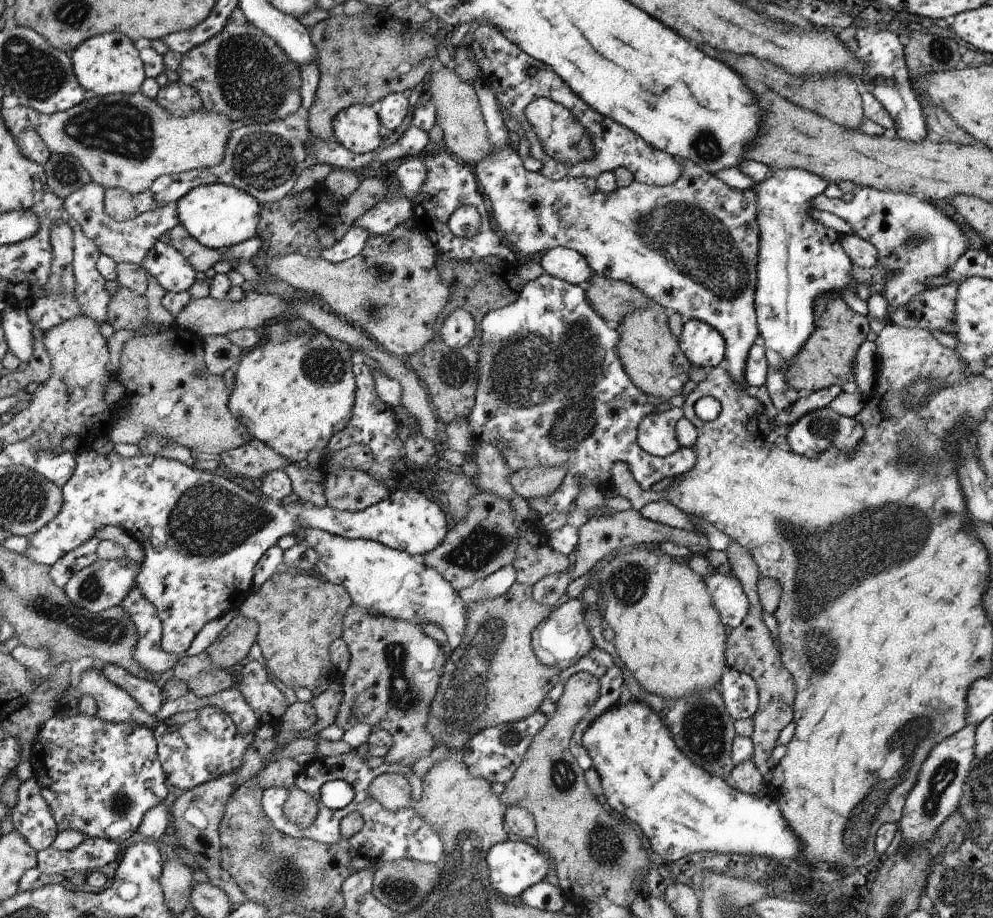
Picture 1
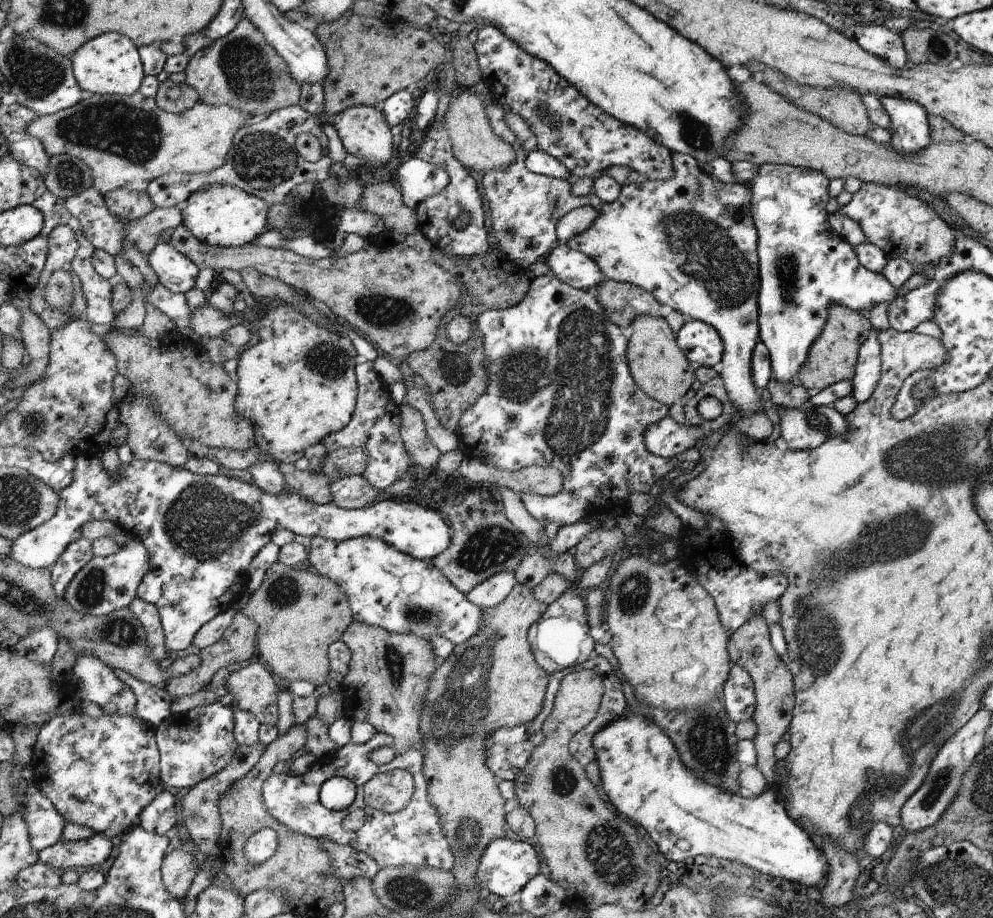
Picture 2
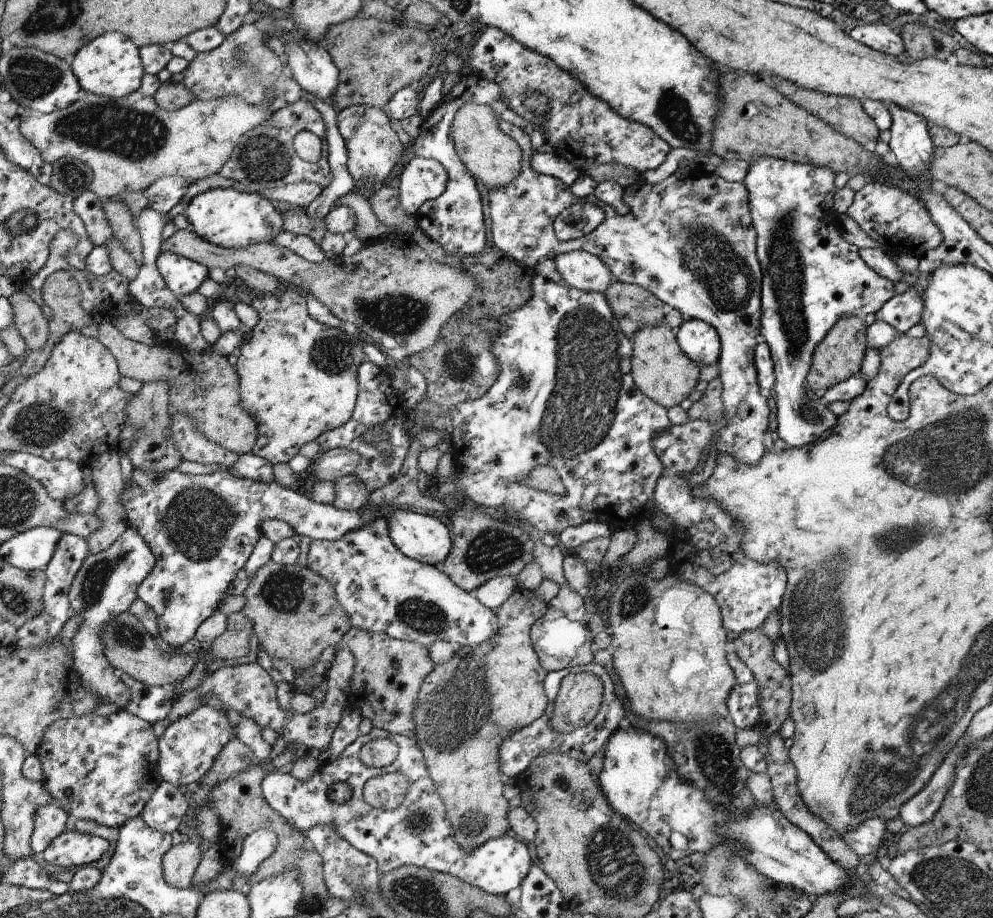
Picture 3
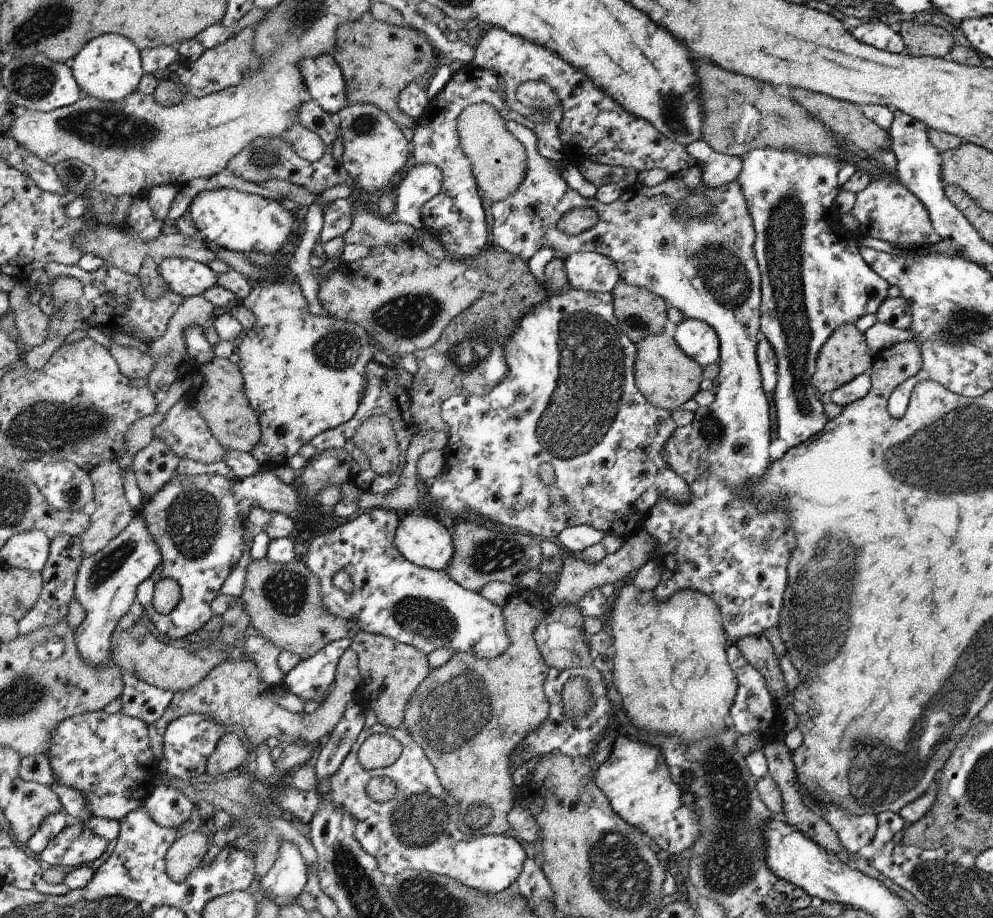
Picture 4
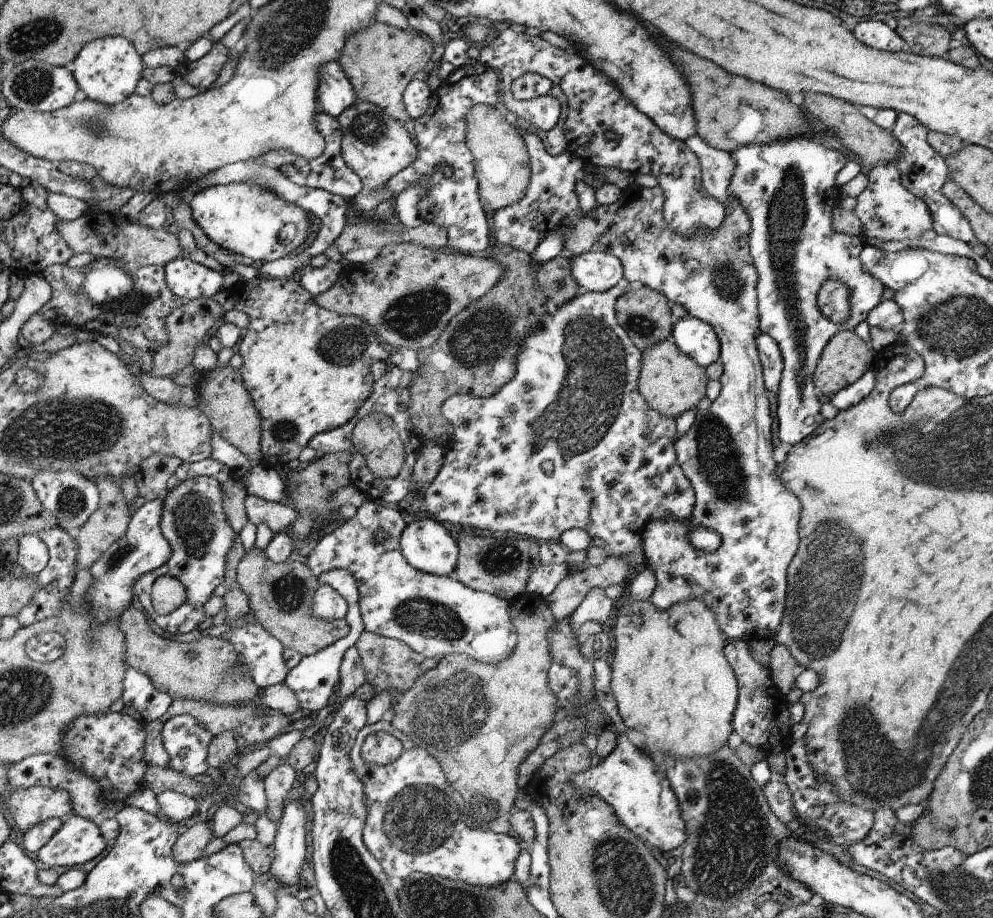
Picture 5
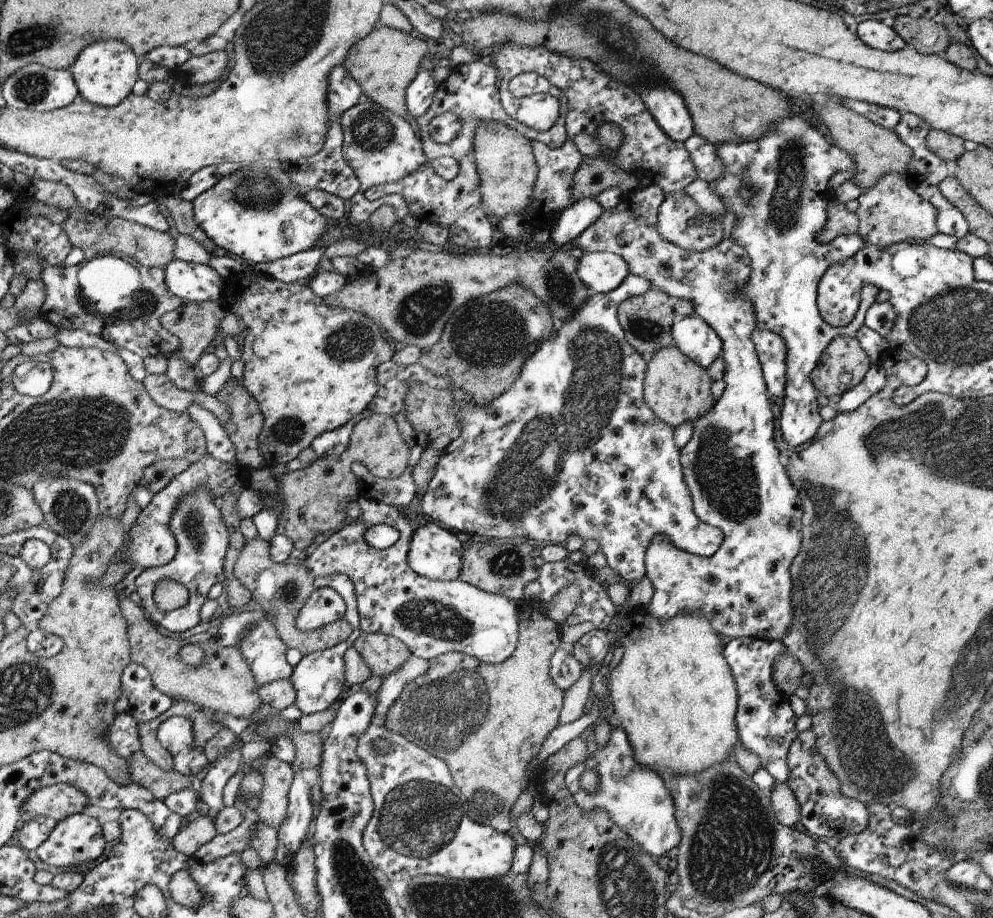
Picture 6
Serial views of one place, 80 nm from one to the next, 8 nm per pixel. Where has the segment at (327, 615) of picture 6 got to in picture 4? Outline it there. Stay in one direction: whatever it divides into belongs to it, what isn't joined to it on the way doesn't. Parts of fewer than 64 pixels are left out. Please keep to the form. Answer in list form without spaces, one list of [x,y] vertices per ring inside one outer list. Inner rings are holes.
[[[379,508],[361,510],[354,518],[336,527],[334,531],[310,539],[304,563],[313,573],[320,576],[322,603],[328,613],[348,620],[353,617],[360,631],[381,634],[407,645],[414,645],[414,648],[421,649],[425,654],[446,647],[453,652],[472,651],[481,657],[491,659],[508,650],[510,638],[503,607],[494,604],[476,591],[462,588],[462,585],[459,585],[445,569],[437,571],[410,562],[395,544],[400,516],[401,513],[393,510]],[[339,570],[344,570],[350,575],[353,582],[351,594],[343,592],[332,583],[334,574]]]

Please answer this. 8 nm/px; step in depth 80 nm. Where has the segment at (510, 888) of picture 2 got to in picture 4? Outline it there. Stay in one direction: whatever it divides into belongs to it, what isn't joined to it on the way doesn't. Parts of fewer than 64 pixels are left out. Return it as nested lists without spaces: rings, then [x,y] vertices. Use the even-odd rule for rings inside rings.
[[[376,723],[372,728],[364,728],[360,735],[357,736],[357,742],[353,744],[352,750],[347,758],[340,766],[337,774],[330,775],[327,778],[329,790],[326,794],[321,793],[321,782],[317,780],[312,790],[304,791],[296,788],[294,784],[287,779],[284,783],[280,780],[270,779],[265,783],[267,788],[271,788],[270,797],[273,800],[272,806],[283,816],[308,824],[316,811],[323,805],[323,801],[330,800],[333,804],[341,807],[346,813],[349,813],[356,821],[356,832],[354,838],[360,842],[361,847],[373,857],[377,857],[381,871],[385,874],[394,874],[398,876],[400,872],[406,869],[414,869],[419,871],[428,871],[434,874],[444,874],[450,876],[454,880],[465,884],[466,886],[496,894],[505,891],[517,878],[521,875],[524,868],[526,854],[524,848],[516,842],[516,837],[506,835],[482,835],[481,837],[462,835],[459,831],[459,818],[457,817],[457,802],[443,788],[437,771],[429,757],[425,755],[424,749],[417,743],[404,728],[388,728],[386,725]],[[388,733],[402,744],[402,752],[400,758],[387,767],[379,769],[364,769],[357,759],[357,751],[360,745],[373,734]],[[374,777],[390,777],[397,784],[397,794],[394,800],[388,803],[374,802],[365,791],[366,785],[371,778]]]

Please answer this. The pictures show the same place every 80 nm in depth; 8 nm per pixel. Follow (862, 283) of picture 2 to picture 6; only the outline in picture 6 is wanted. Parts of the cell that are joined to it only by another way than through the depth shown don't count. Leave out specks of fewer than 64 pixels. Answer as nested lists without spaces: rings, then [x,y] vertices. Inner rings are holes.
[[[798,114],[780,119],[771,125],[766,136],[754,141],[740,141],[738,143],[724,143],[717,148],[717,155],[725,164],[725,171],[721,178],[710,188],[719,196],[728,211],[736,215],[735,225],[730,234],[748,250],[752,261],[752,275],[749,283],[743,289],[753,301],[758,317],[758,328],[780,334],[788,346],[788,382],[782,398],[780,416],[780,430],[786,444],[796,450],[808,442],[812,442],[820,430],[824,418],[821,416],[821,406],[818,405],[818,390],[812,381],[812,372],[821,360],[825,348],[837,336],[844,334],[856,337],[857,332],[865,324],[866,311],[876,303],[876,296],[880,292],[877,286],[867,284],[861,288],[861,302],[853,322],[843,327],[834,327],[827,322],[820,313],[817,304],[818,288],[825,276],[825,272],[834,263],[844,263],[857,254],[861,248],[866,248],[867,242],[856,235],[838,235],[827,243],[817,241],[817,236],[828,222],[828,204],[834,200],[834,176],[839,170],[856,170],[853,158],[837,146],[832,146],[820,132]]]

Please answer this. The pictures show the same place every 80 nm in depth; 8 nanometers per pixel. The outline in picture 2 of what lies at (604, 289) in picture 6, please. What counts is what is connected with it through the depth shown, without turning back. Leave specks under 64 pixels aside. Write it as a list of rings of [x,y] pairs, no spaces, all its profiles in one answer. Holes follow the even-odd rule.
[[[559,244],[556,250],[544,258],[544,262],[554,276],[577,289],[595,290],[605,280],[593,258],[571,249],[567,244]]]

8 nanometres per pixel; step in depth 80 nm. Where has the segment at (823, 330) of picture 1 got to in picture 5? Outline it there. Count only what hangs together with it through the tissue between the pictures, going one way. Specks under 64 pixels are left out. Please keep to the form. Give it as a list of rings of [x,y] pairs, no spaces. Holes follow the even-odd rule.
[[[854,330],[837,332],[824,348],[813,380],[820,395],[836,394],[872,369],[868,344]]]

